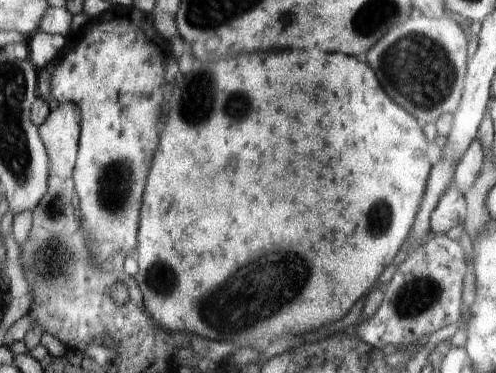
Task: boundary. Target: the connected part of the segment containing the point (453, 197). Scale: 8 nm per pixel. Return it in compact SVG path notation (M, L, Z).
M452 183L438 201L430 215L430 232L436 235L446 235L452 227L464 223L467 214L465 196Z

